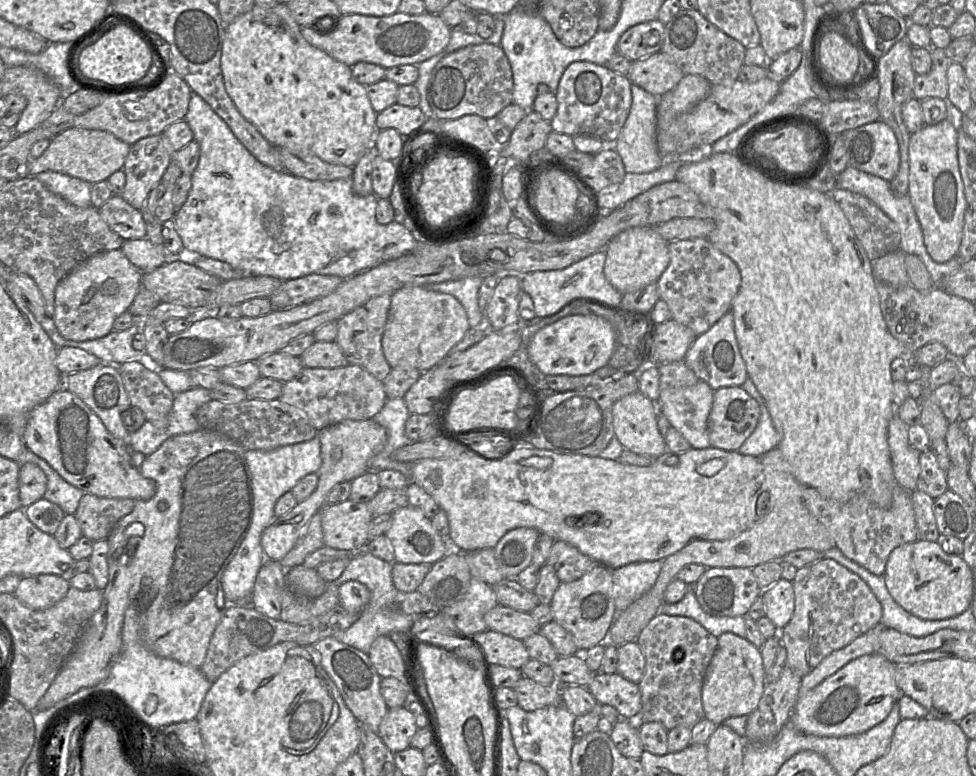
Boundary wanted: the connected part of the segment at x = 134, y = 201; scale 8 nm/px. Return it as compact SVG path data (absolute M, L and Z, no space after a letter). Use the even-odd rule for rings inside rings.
M162 134L132 144L122 168L126 183L120 196L134 208L144 208L150 191L161 182L174 153L165 146Z

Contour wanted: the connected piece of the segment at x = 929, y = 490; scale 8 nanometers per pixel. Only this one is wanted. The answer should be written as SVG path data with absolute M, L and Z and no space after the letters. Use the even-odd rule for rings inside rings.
M931 450L921 452L919 462L920 474L916 490L923 491L936 499L948 490L946 472L940 468Z

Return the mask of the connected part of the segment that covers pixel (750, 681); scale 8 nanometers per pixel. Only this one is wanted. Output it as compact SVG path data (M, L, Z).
M731 632L718 637L717 649L709 663L702 687L702 705L705 718L717 726L731 717L748 716L762 697L766 685L761 650L747 638Z

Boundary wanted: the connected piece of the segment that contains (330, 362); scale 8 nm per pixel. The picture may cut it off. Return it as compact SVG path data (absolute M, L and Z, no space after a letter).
M336 341L315 342L299 357L304 368L338 368L349 364Z

